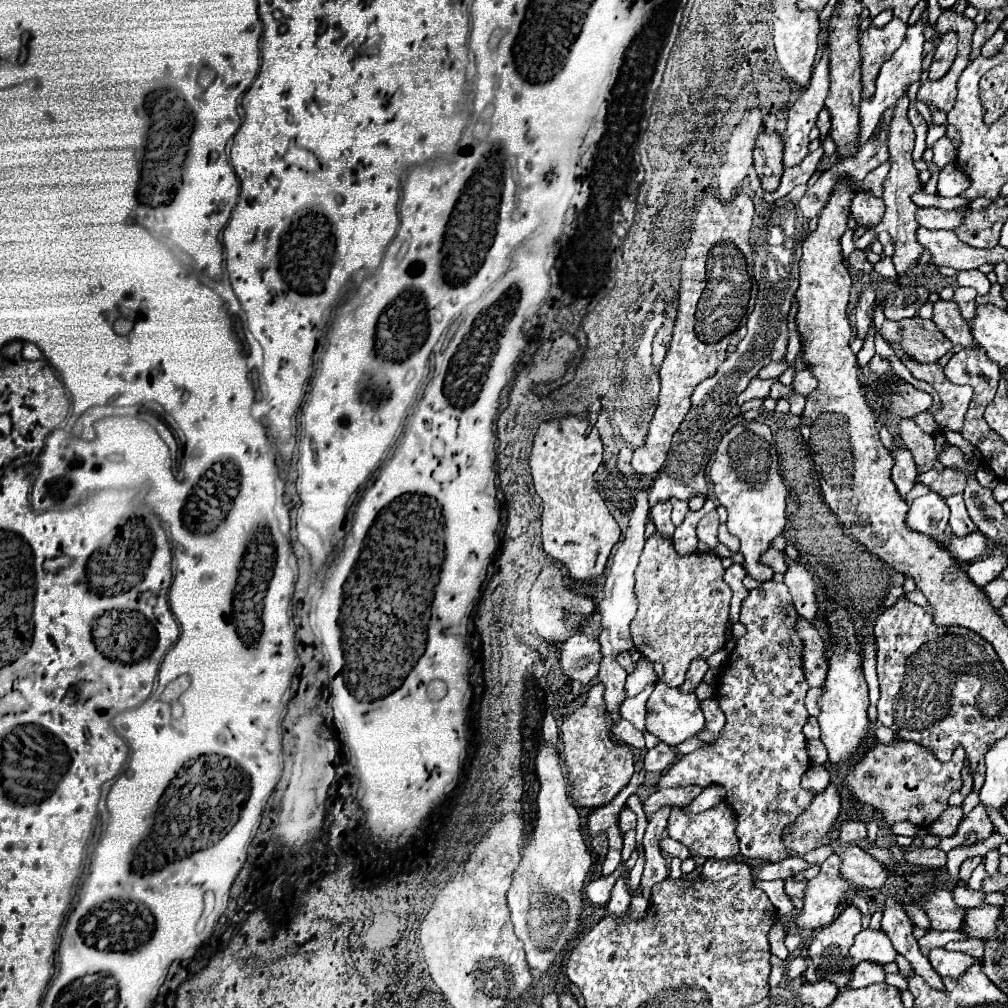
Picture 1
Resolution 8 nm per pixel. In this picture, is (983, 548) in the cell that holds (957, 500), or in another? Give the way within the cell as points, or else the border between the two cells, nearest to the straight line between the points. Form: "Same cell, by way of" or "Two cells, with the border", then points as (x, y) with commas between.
Two cells, with the border (951, 535), (963, 537), (978, 531)

